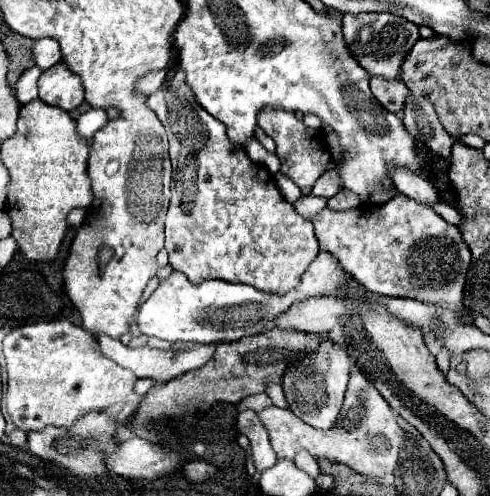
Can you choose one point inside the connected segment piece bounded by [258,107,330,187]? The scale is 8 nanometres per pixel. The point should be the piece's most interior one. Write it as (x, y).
(303, 152)

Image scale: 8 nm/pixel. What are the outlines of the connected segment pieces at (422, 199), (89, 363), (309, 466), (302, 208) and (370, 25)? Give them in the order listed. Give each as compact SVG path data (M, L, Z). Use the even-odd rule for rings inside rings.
M392 167L392 183L398 193L416 199L422 205L438 201L438 191L434 185L420 175L412 175L412 171L404 171L404 167Z
M62 319L62 321L40 321L12 329L4 339L4 355L8 369L8 387L6 387L6 409L16 425L22 431L40 431L48 425L52 427L70 427L76 419L88 415L88 411L106 411L116 403L124 403L132 393L138 381L132 371L120 367L112 359L104 357L98 349L96 339L82 327Z
M300 451L294 459L296 467L302 469L304 473L308 473L312 479L316 479L320 475L320 467L318 467L318 461L308 453L308 451Z
M302 197L296 203L292 203L292 207L296 209L296 213L300 213L304 219L312 219L316 213L320 213L326 207L326 199L324 197Z
M358 13L358 15L344 15L342 17L342 29L344 39L348 43L348 49L352 51L354 59L370 73L380 75L386 79L398 79L400 63L404 61L406 53L412 49L412 45L420 39L418 27L404 17L392 15L392 13Z

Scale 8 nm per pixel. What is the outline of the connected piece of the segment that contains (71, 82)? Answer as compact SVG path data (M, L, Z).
M64 63L46 69L38 79L40 99L48 105L72 111L84 101L84 89L80 77L72 73Z

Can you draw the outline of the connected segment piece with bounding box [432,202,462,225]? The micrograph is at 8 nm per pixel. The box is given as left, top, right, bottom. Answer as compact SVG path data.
M446 202L436 203L432 209L452 225L458 225L462 221L460 213Z

